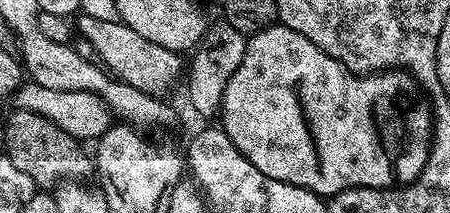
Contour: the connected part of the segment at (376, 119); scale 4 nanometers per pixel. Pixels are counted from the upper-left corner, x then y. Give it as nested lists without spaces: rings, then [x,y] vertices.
[[[281,24],[247,37],[244,60],[224,88],[221,118],[221,129],[264,176],[303,186],[319,196],[333,196],[357,186],[384,190],[415,182],[430,155],[434,129],[427,95],[405,69],[356,75],[316,48],[312,40]]]

